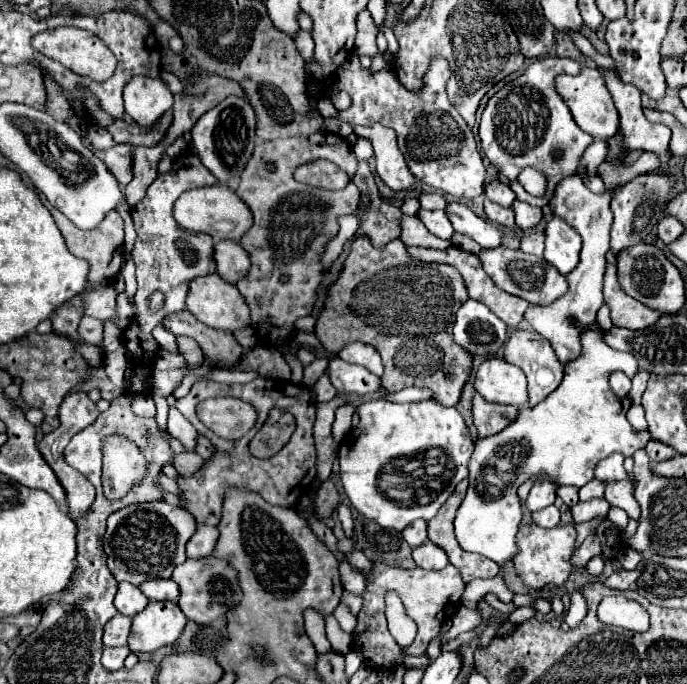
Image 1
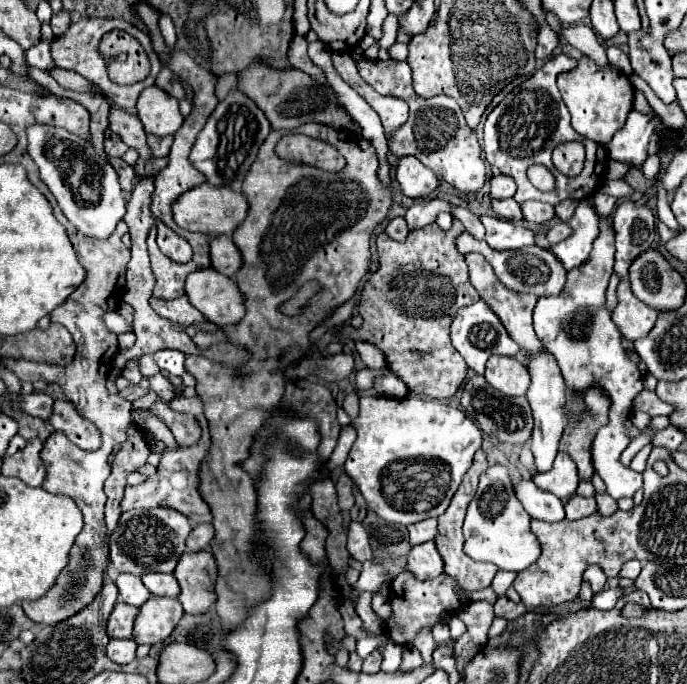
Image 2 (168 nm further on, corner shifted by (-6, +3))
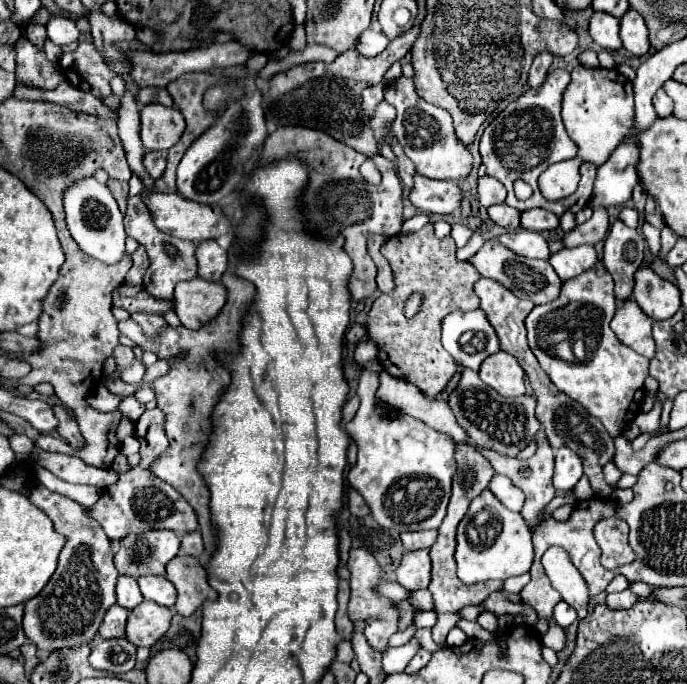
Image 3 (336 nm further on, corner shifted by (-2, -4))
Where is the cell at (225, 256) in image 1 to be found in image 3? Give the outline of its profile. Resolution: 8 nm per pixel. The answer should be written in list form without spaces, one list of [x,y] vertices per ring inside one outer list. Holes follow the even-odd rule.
[[[203,241],[195,253],[199,261],[199,275],[207,281],[221,281],[221,275],[227,269],[227,251],[219,247],[217,241]]]

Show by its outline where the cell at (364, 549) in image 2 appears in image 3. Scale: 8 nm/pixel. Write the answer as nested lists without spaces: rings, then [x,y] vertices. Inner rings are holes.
[[[357,547],[357,549],[351,549],[349,551],[349,563],[347,563],[349,571],[351,571],[351,601],[349,601],[349,619],[355,623],[359,619],[365,619],[367,621],[367,627],[365,627],[365,637],[369,641],[371,647],[383,651],[387,647],[387,641],[393,633],[397,633],[397,619],[399,619],[399,607],[397,603],[385,599],[385,597],[379,597],[373,593],[373,587],[385,577],[383,569],[377,565],[375,557],[365,549],[365,547]]]

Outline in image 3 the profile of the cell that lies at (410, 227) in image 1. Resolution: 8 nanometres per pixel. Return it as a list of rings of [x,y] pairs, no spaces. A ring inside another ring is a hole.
[[[487,241],[473,257],[467,259],[479,273],[481,277],[489,277],[497,283],[501,283],[503,287],[507,287],[511,293],[515,293],[515,297],[519,299],[529,299],[535,305],[545,305],[551,303],[559,297],[561,293],[561,285],[563,281],[559,279],[559,275],[555,273],[555,269],[551,267],[549,261],[541,261],[541,259],[527,259],[521,255],[515,255],[513,251],[501,247],[501,243],[497,241]]]

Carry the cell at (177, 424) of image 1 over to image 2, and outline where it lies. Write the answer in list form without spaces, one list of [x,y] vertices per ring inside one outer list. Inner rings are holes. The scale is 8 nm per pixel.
[[[155,374],[155,376],[149,376],[147,378],[149,382],[149,388],[163,400],[163,402],[171,402],[173,398],[179,396],[179,392],[173,392],[173,386],[171,382],[163,376],[163,374]]]

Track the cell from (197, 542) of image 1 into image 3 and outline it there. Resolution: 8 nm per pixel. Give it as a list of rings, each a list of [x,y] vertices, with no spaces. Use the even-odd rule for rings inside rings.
[[[199,531],[187,533],[181,537],[181,551],[185,555],[193,555],[193,557],[201,557],[203,555],[203,539]]]

